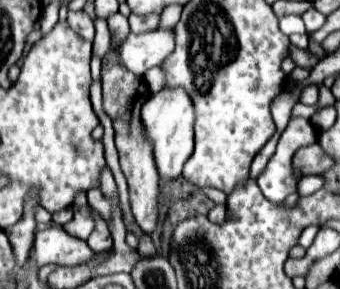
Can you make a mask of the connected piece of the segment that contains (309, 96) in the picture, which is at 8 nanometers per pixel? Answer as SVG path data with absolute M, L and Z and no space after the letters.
M316 85L304 87L302 93L300 93L300 103L304 103L304 105L316 105L318 103L318 87Z

